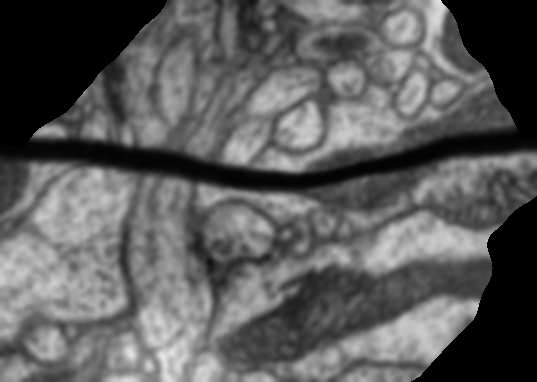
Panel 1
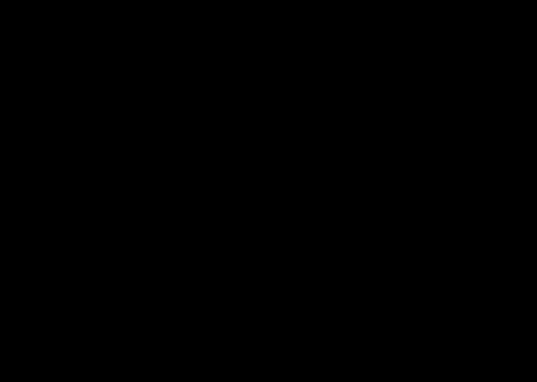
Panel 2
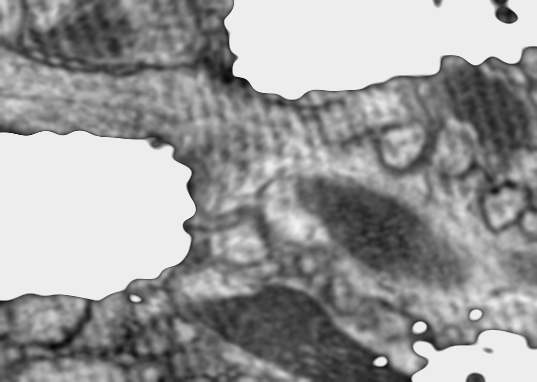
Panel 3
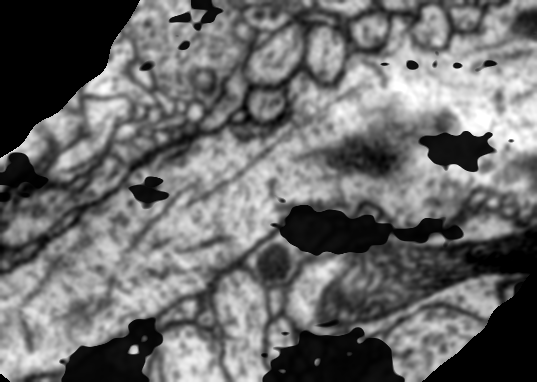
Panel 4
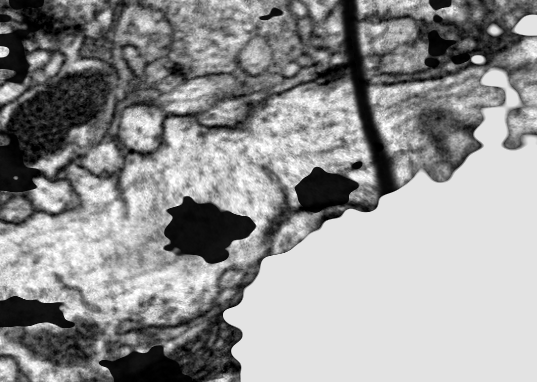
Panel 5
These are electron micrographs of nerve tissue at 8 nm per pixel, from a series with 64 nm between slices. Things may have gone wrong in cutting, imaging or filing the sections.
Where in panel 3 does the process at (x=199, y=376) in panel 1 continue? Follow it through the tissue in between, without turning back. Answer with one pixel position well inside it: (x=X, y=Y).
(x=155, y=303)

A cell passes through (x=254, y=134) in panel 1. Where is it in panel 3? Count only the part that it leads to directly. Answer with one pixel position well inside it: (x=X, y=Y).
(x=336, y=122)

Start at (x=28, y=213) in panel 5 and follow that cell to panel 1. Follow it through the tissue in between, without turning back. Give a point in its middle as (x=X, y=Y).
(x=444, y=92)

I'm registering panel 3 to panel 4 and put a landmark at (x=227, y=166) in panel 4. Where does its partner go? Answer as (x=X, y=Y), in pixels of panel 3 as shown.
(x=258, y=133)

